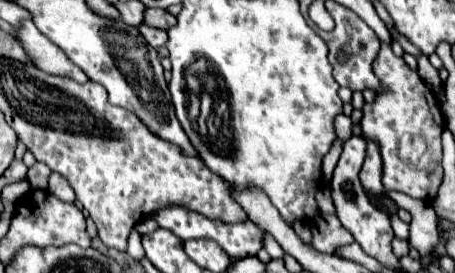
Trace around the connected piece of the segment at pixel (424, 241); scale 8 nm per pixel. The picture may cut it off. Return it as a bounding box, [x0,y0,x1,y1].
[387,191,439,257]

